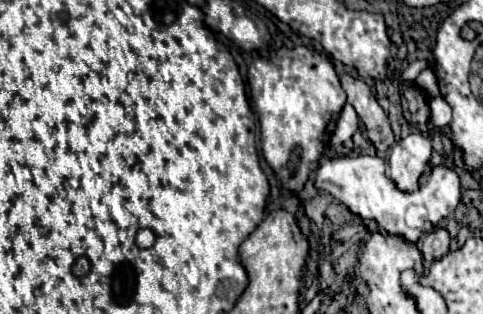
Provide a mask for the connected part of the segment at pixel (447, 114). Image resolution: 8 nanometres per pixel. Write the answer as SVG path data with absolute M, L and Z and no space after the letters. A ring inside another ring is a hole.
M436 96L430 100L430 124L434 128L442 128L450 122L452 118L452 110L450 106L442 100L442 96Z

